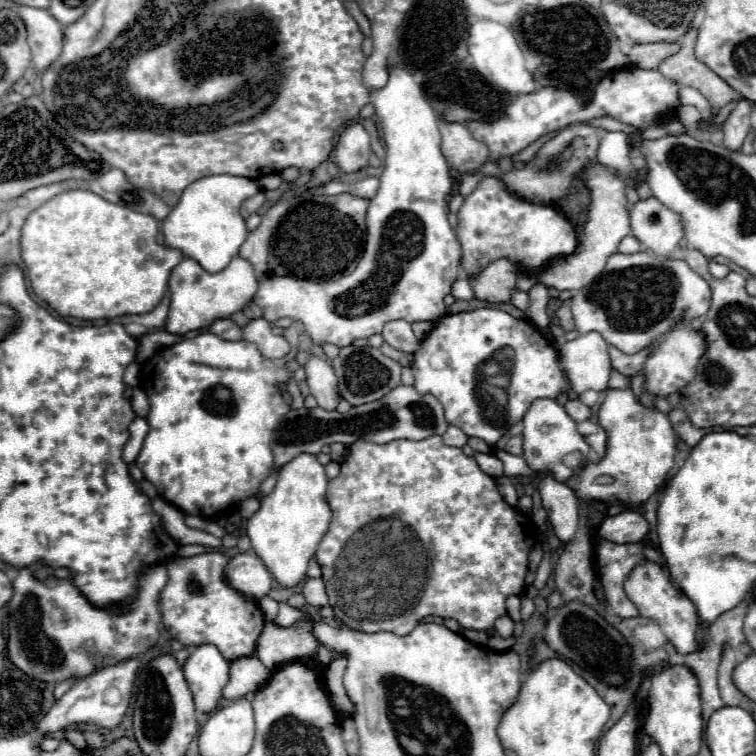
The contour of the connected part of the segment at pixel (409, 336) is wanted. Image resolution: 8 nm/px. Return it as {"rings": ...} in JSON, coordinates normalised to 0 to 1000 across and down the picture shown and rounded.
{"rings":[[[517,425],[507,433],[507,448],[520,456],[522,462],[530,462],[536,467],[549,467],[554,462],[554,448],[546,443],[544,430],[538,425]]]}

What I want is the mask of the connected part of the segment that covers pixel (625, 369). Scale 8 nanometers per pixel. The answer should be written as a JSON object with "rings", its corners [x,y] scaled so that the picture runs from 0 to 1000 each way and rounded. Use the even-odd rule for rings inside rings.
{"rings":[[[806,459],[806,470],[808,470],[811,485],[813,485],[819,493],[829,496],[829,499],[835,499],[835,496],[840,496],[843,491],[851,488],[851,483],[853,483],[858,467],[861,467],[861,459],[853,459],[851,464],[840,467],[840,470],[829,470],[829,467],[821,467],[821,464],[813,462],[813,459]]]}

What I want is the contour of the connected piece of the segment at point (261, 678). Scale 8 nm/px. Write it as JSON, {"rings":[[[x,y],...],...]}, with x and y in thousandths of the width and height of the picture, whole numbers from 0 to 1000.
{"rings":[[[335,866],[306,877],[306,898],[295,911],[298,925],[319,925],[332,914],[343,914],[353,906],[358,888]]]}

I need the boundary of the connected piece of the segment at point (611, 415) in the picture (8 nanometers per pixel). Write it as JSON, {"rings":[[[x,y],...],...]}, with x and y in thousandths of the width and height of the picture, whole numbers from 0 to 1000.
{"rings":[[[803,515],[803,525],[792,541],[792,562],[803,573],[800,604],[790,612],[776,612],[776,618],[755,631],[750,642],[766,660],[845,673],[882,636],[885,623],[893,615],[896,575],[885,549],[866,538],[853,538],[835,515]]]}

